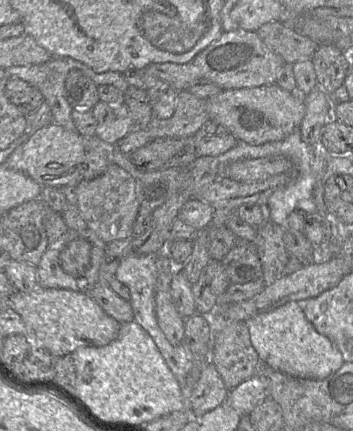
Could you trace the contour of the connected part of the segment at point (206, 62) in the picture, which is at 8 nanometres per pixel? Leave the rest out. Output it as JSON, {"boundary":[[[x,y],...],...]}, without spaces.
{"boundary":[[[233,30],[222,35],[191,61],[201,73],[223,90],[277,85],[286,63],[272,52],[254,31]]]}

